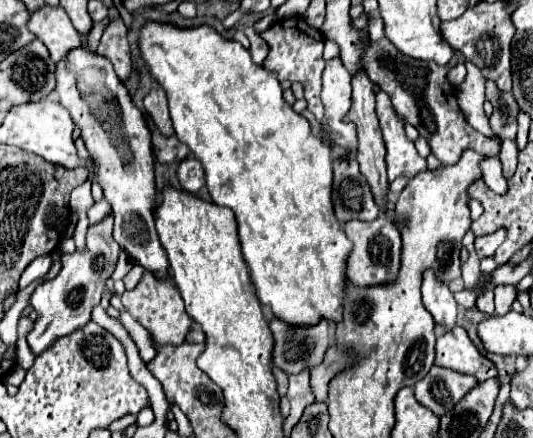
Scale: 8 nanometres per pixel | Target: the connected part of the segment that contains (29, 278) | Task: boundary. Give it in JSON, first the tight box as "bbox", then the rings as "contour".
{"bbox":[18,256,52,290],"contour":[[[42,256],[42,258],[32,260],[32,264],[28,264],[28,268],[20,276],[20,284],[18,284],[20,290],[24,290],[30,282],[36,282],[36,280],[44,278],[48,274],[50,266],[52,266],[52,258],[50,256]]]}

